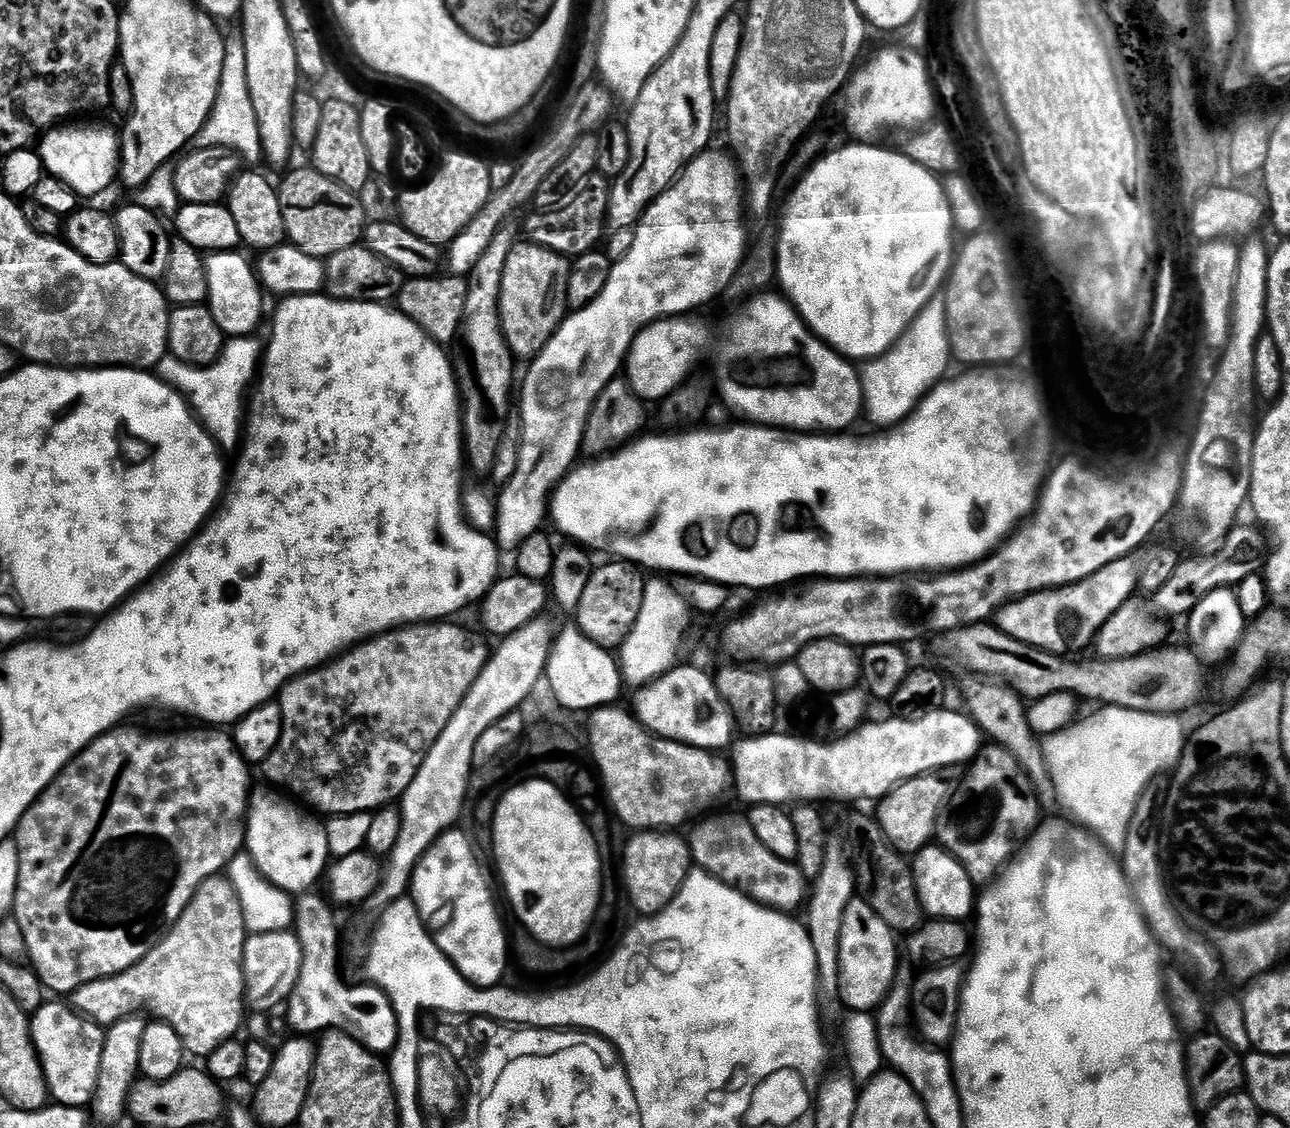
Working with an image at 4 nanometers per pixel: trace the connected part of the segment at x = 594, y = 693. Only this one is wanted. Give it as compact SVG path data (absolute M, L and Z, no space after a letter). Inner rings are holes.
M568 623L553 641L545 675L550 678L558 702L565 711L593 712L617 703L624 682L617 657L607 648L586 638L575 623Z

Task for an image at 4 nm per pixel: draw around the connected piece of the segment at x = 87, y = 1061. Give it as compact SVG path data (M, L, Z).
M50 1000L33 1013L32 1041L42 1062L51 1099L61 1107L85 1107L95 1095L106 1034L101 1025L64 1004Z

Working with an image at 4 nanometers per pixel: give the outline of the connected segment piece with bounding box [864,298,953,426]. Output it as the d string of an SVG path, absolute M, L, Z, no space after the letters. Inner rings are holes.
M934 298L901 336L896 347L876 357L876 376L869 380L867 377L864 384L867 415L872 415L880 424L888 424L884 426L904 423L920 407L921 400L945 379L944 371L948 368L948 360L952 359L952 344L948 341L948 302L944 298Z

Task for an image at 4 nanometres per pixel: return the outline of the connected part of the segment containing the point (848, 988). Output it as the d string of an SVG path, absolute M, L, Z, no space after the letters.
M867 899L850 902L844 915L844 945L840 947L840 996L856 1014L872 1014L884 1003L896 983L902 961L896 953L897 933L873 910Z

